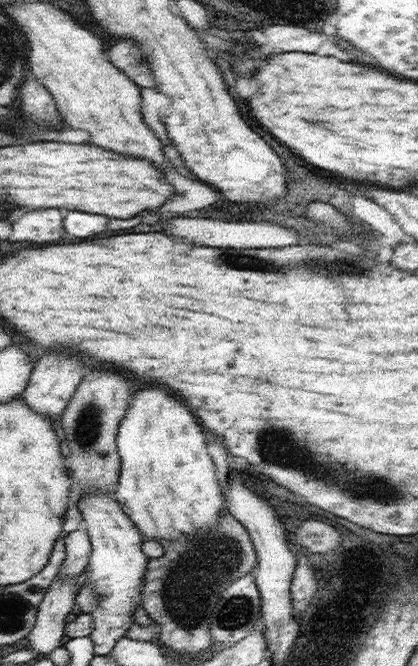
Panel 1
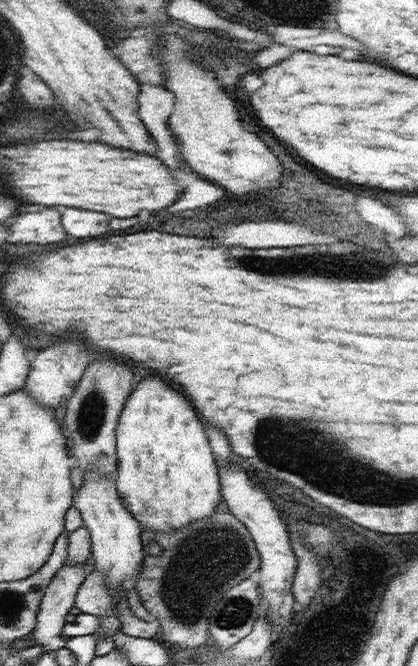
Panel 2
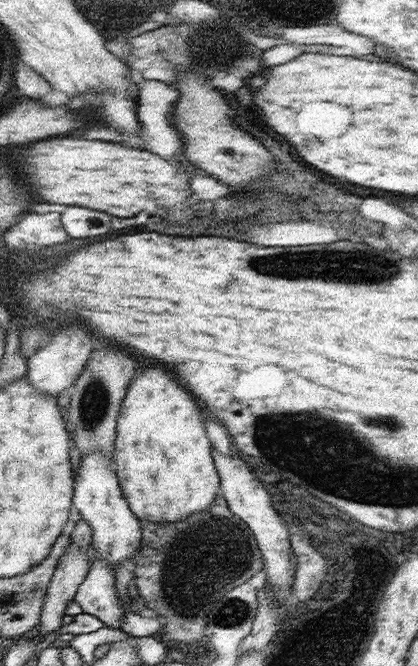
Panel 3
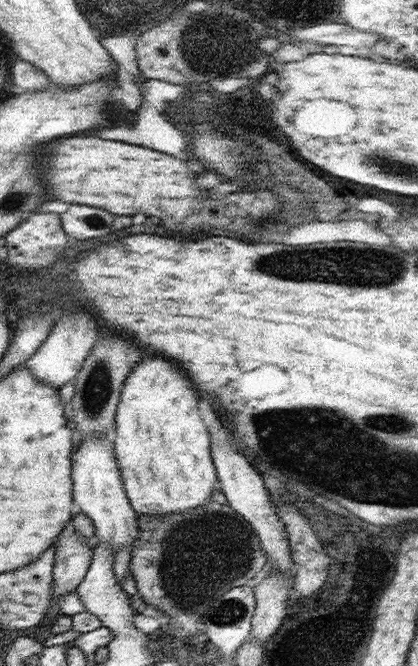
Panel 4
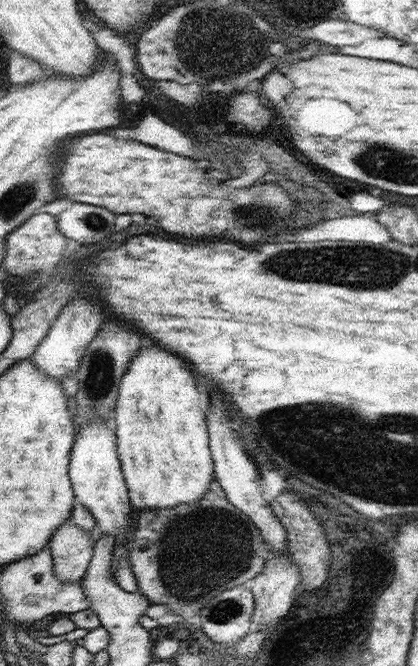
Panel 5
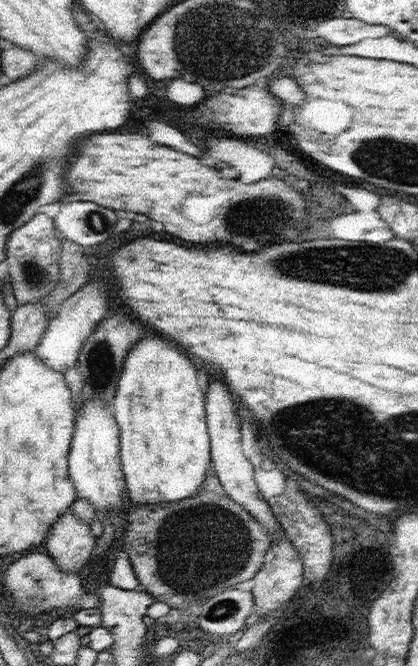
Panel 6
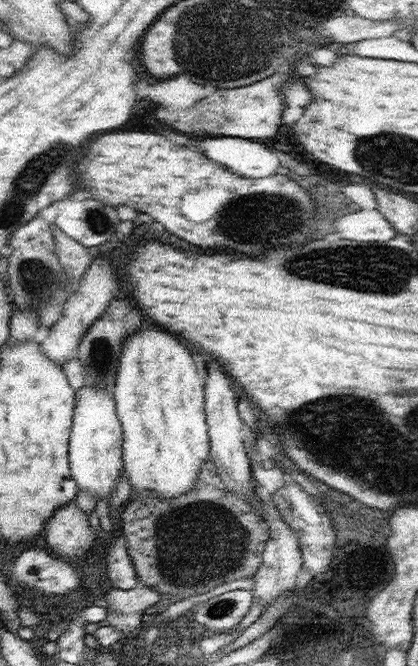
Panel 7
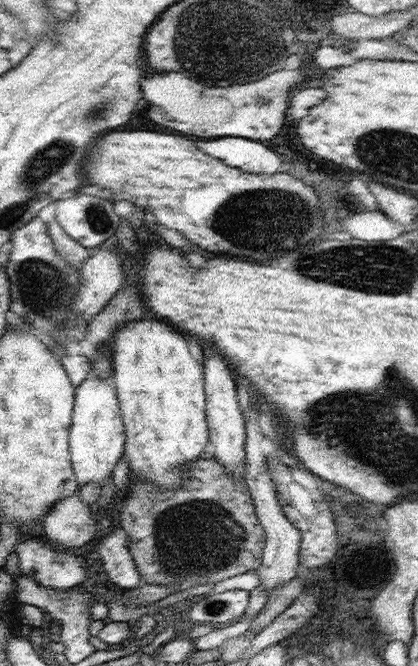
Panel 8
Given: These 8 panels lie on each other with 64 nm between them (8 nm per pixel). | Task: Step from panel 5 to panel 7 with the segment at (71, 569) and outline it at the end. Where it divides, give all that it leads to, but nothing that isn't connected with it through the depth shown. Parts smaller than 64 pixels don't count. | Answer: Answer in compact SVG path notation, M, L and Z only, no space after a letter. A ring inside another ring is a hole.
M75 500L58 508L46 521L43 532L44 546L60 554L63 560L70 560L74 556L86 553L94 544L97 535L90 527L88 515L78 508Z

